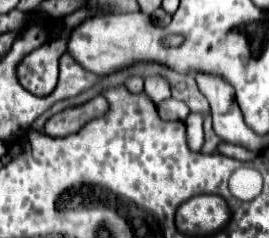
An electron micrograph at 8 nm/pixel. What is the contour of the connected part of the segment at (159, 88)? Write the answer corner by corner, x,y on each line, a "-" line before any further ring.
147,76
145,78
145,92
149,94
149,98
159,104
161,100
171,98
171,86
163,76

